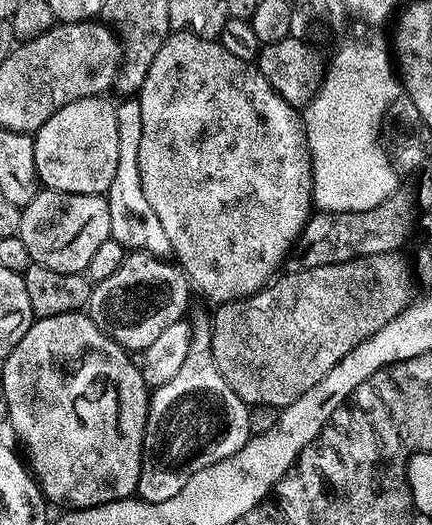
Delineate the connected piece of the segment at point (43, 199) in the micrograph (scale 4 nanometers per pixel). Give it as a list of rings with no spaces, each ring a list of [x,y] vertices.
[[[41,190],[20,213],[19,236],[30,250],[32,263],[50,266],[62,274],[83,273],[98,246],[112,235],[110,206],[103,195]]]

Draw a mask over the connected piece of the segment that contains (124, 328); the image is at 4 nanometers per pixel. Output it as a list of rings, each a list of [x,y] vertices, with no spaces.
[[[129,251],[122,266],[114,270],[110,278],[93,284],[86,314],[114,343],[129,353],[140,354],[166,326],[174,326],[174,322],[185,319],[188,292],[190,281],[175,263],[148,252]]]

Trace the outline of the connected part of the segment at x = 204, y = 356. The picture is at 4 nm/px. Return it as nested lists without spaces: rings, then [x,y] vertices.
[[[207,315],[194,317],[190,320],[190,329],[192,331],[190,346],[186,350],[186,358],[183,359],[178,374],[174,374],[170,382],[151,389],[148,398],[148,417],[144,427],[140,473],[135,495],[151,504],[166,502],[166,498],[174,498],[174,494],[178,494],[178,490],[186,486],[191,476],[198,474],[198,470],[230,458],[238,450],[242,450],[244,443],[253,435],[248,417],[249,405],[245,404],[242,398],[238,398],[234,390],[230,390],[226,378],[222,378],[214,362],[209,317]]]

